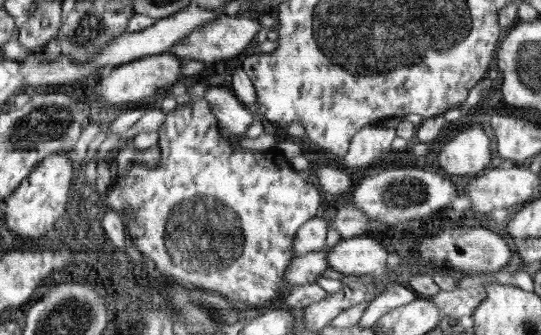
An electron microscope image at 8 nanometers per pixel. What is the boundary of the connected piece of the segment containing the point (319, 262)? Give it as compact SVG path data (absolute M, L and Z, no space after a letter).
M327 248L319 250L319 252L309 252L305 256L295 257L285 272L288 290L284 290L284 296L295 286L315 283L327 267L329 267L327 264Z

